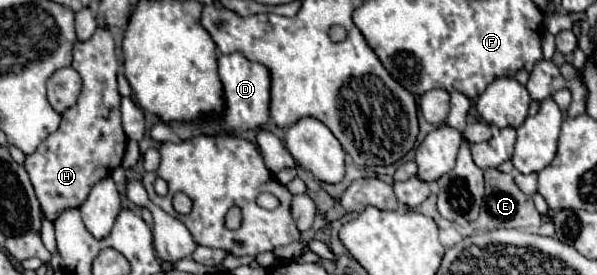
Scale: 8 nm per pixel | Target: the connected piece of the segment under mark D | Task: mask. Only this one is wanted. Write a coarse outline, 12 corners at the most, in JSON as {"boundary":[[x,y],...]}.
{"boundary":[[241,52],[219,56],[225,106],[159,122],[157,142],[245,132],[269,120],[269,72]]}

